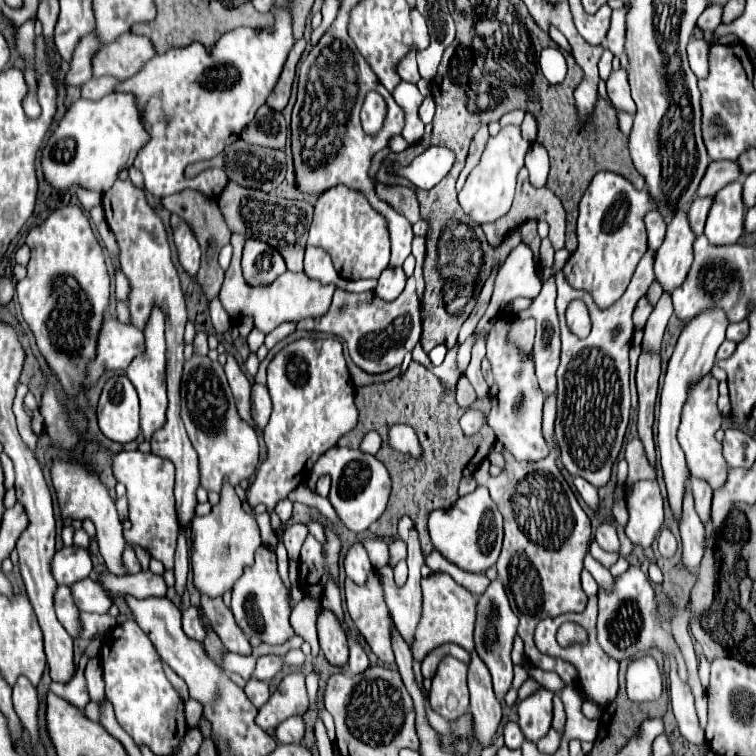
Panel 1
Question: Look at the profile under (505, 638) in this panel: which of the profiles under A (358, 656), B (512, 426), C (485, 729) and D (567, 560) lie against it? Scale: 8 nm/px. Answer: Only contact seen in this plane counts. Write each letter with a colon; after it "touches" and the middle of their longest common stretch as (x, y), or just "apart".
A: apart
B: apart
C: touches (488, 672)
D: touches (510, 605)

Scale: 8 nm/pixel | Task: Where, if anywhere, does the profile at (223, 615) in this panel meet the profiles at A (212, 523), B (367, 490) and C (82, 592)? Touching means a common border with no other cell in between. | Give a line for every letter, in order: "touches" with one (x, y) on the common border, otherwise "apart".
A: touches (210, 595)
B: apart
C: apart

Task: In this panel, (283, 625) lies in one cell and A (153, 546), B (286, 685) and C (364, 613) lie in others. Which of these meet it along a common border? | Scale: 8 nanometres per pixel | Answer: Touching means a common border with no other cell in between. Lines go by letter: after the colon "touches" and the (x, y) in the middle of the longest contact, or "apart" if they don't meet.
A: apart
B: apart
C: apart

